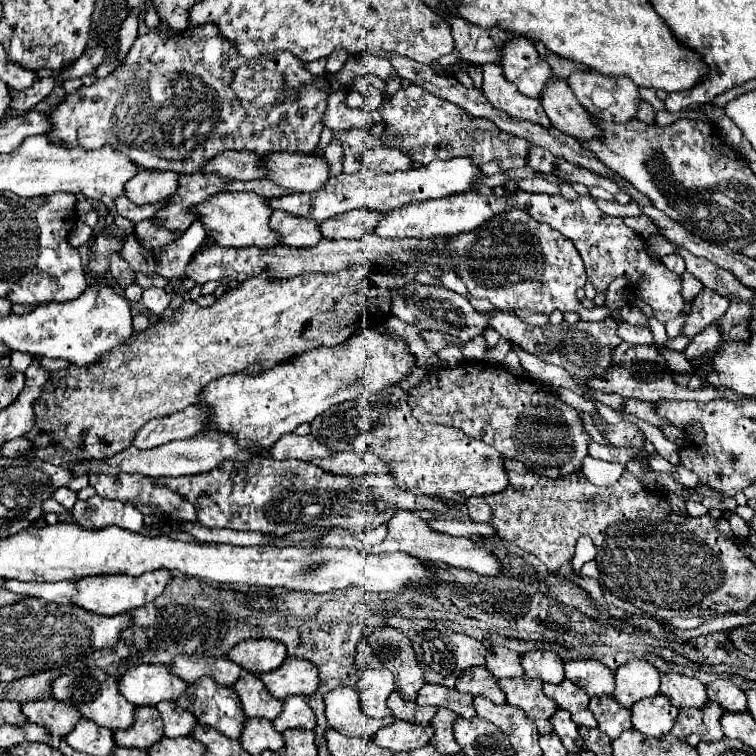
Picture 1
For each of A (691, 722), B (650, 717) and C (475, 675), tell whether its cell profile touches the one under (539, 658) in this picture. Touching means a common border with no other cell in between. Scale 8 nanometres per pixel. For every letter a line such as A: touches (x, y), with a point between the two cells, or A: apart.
A: apart
B: apart
C: apart

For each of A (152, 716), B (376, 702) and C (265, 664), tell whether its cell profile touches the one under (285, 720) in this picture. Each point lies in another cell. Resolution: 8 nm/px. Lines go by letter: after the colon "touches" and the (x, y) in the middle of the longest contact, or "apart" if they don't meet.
A: apart
B: apart
C: apart

